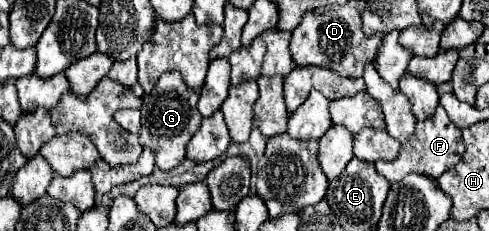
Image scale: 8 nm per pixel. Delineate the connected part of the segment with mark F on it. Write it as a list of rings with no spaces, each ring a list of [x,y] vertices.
[[[436,107],[436,113],[428,121],[418,121],[416,131],[410,137],[406,145],[400,147],[400,155],[396,161],[378,161],[376,171],[386,177],[390,183],[402,181],[408,173],[420,173],[428,175],[432,179],[438,179],[444,171],[458,165],[458,161],[464,155],[464,143],[462,143],[462,131],[448,119],[444,107]]]

